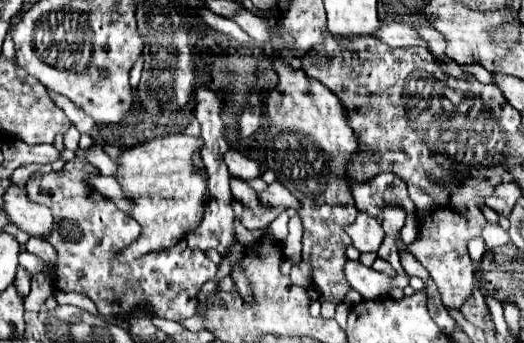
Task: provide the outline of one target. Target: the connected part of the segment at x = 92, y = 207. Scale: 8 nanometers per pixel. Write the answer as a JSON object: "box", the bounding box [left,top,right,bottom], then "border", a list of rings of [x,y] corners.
{"box":[25,157,217,323],"border":[[[75,157],[73,161],[65,163],[65,167],[59,173],[49,173],[39,179],[33,177],[25,185],[29,201],[45,205],[53,213],[53,229],[45,241],[51,243],[55,249],[59,249],[59,261],[55,263],[55,287],[65,293],[77,291],[77,293],[87,295],[103,317],[129,319],[129,317],[147,313],[153,317],[163,317],[163,319],[171,319],[179,323],[193,317],[197,313],[197,293],[205,281],[215,277],[217,265],[209,261],[201,249],[189,249],[183,239],[177,241],[177,245],[169,251],[147,253],[131,263],[121,263],[119,253],[141,235],[141,225],[129,215],[125,215],[123,211],[119,211],[101,193],[97,193],[95,189],[87,185],[87,175],[95,171],[97,171],[95,167]]]}

